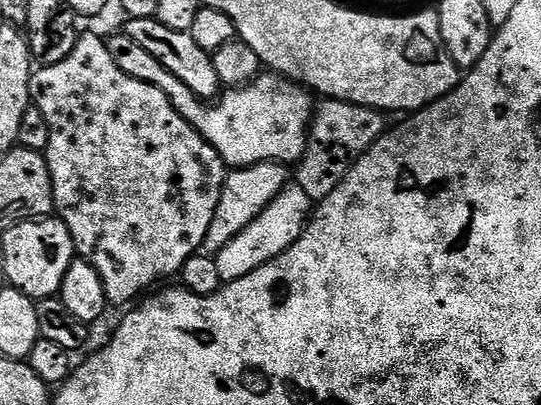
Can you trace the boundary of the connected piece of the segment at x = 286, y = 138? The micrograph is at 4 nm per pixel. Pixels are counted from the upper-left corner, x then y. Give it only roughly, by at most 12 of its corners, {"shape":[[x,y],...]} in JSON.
{"shape":[[126,35],[106,53],[161,90],[224,166],[302,159],[304,86],[267,71],[204,103]]}

